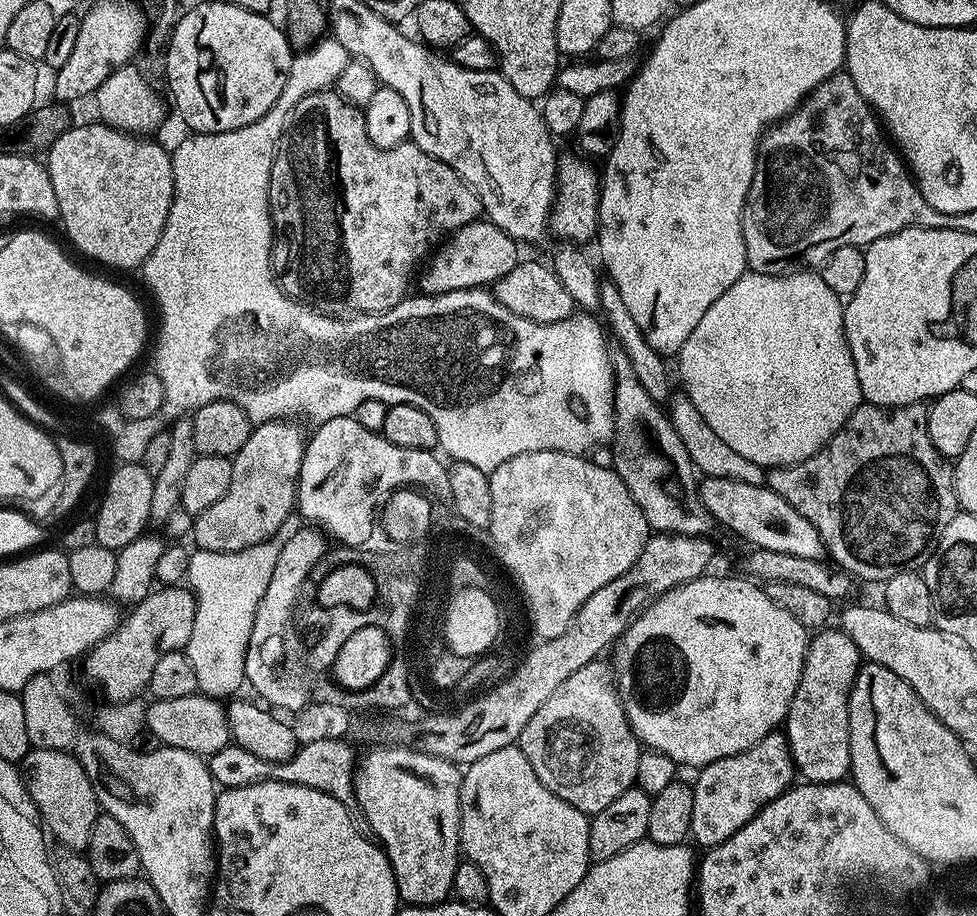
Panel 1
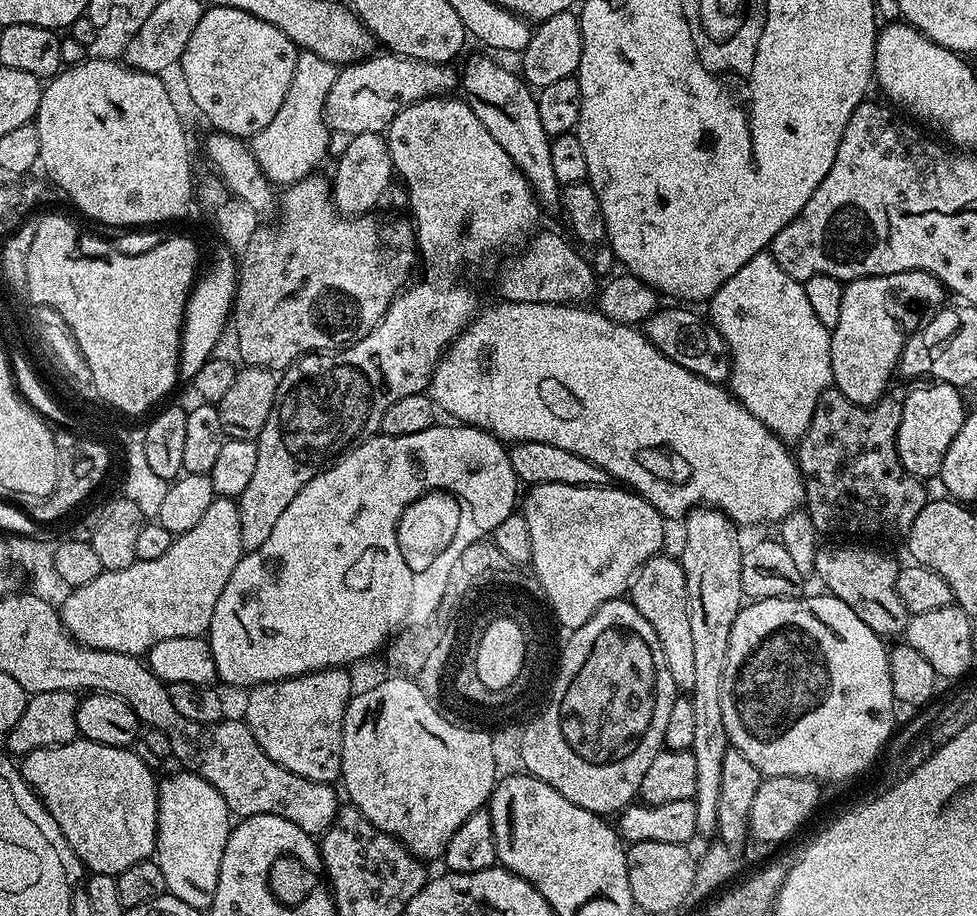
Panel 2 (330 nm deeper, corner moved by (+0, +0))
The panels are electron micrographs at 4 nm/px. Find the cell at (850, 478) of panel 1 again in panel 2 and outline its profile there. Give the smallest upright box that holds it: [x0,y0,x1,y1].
[794,386,930,542]

